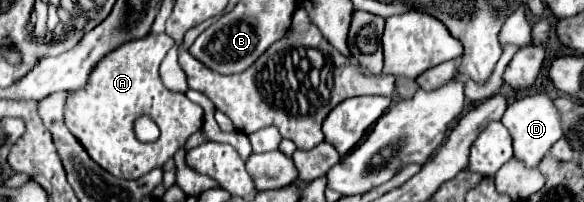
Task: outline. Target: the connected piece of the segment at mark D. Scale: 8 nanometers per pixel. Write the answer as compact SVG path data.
M536 92L536 94L526 94L518 100L514 100L504 116L502 116L502 124L510 130L512 140L514 140L514 156L520 158L526 166L536 166L552 148L554 142L558 142L562 138L562 118L558 108L554 106L554 100L544 94L544 92Z

